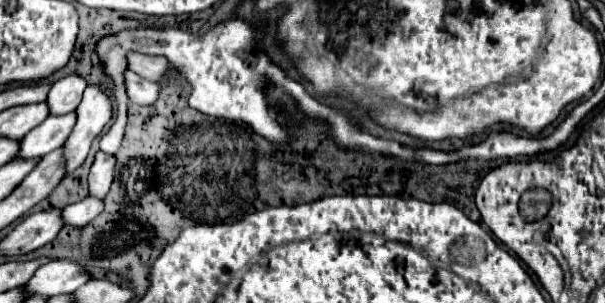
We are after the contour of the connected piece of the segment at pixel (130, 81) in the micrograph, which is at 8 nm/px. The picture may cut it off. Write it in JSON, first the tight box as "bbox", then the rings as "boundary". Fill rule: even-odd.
{"bbox":[123,69,159,105],"boundary":[[[129,69],[123,73],[123,77],[125,77],[125,91],[127,91],[127,97],[131,103],[153,105],[157,101],[157,97],[159,97],[159,85],[157,83],[141,79],[139,75],[135,75]]]}

